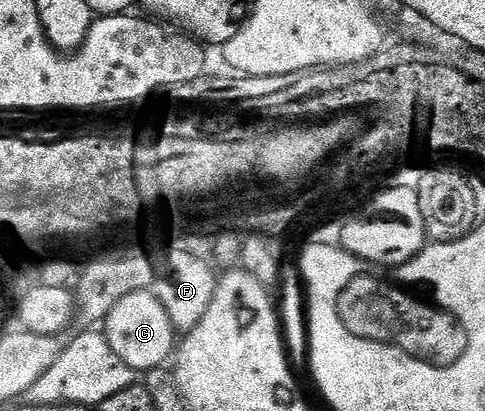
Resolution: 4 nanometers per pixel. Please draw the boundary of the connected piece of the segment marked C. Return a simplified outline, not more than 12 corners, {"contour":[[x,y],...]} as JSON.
{"contour":[[150,290],[108,312],[108,344],[135,372],[166,366],[176,331]]}

